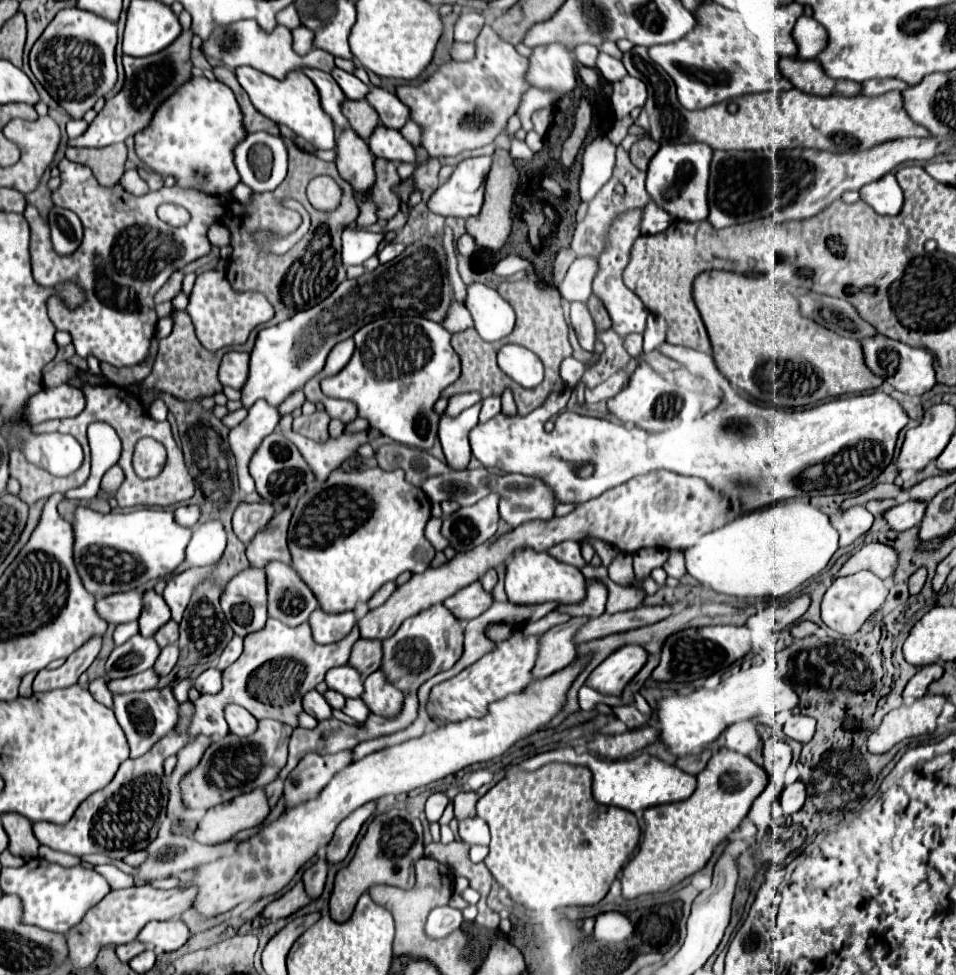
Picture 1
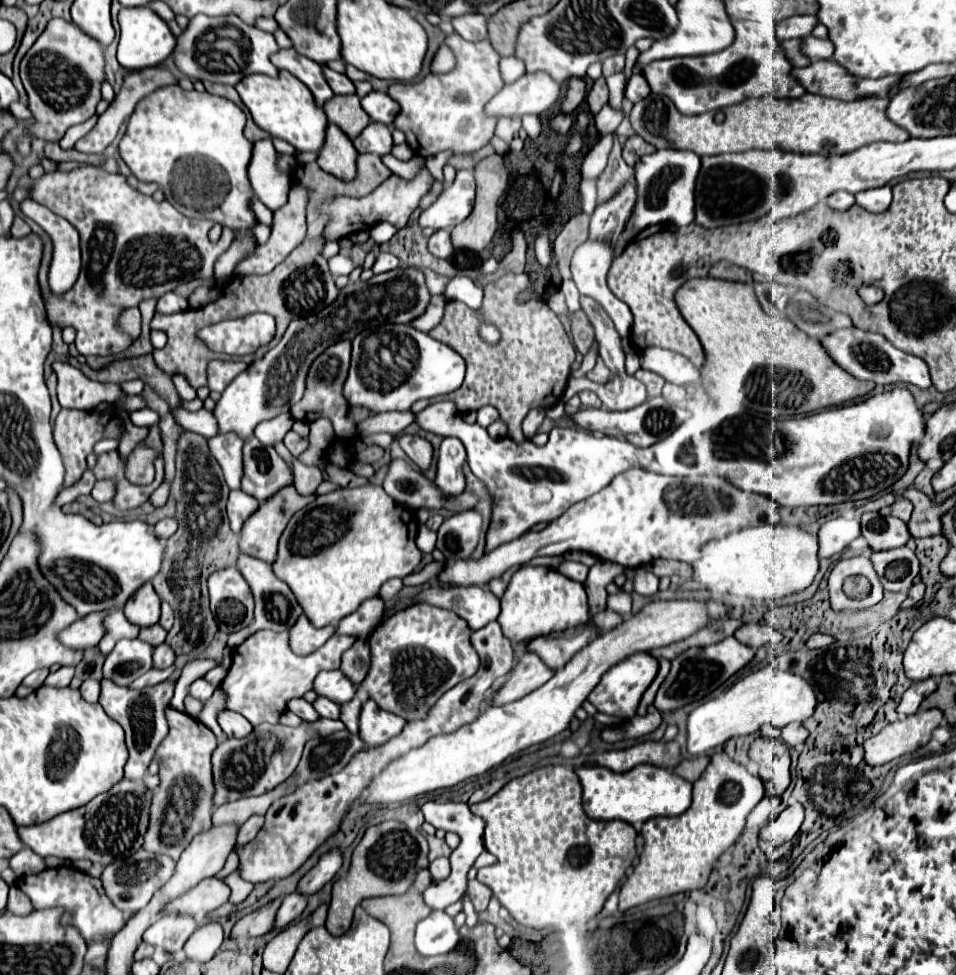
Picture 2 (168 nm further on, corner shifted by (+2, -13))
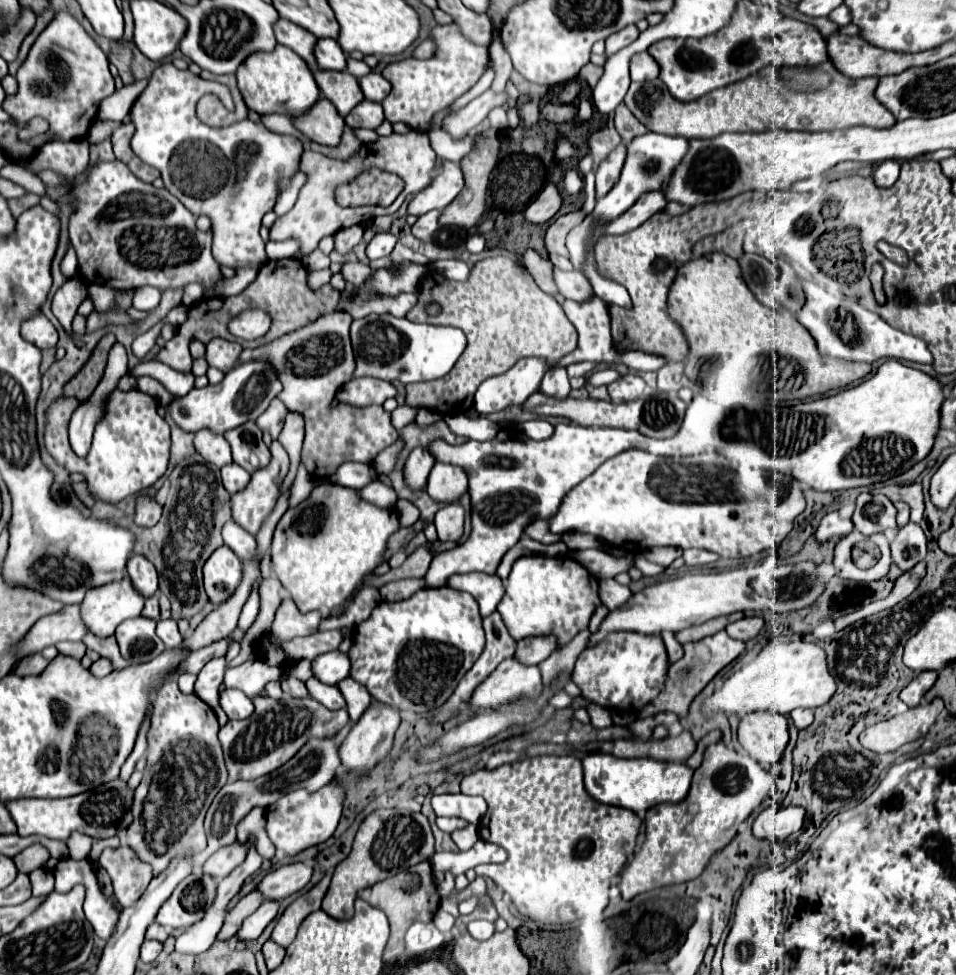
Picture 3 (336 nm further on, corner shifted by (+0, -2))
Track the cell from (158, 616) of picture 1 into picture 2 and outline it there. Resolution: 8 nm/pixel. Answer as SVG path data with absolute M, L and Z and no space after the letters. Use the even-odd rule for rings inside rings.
M144 583L124 605L124 613L128 621L138 627L148 627L158 623L160 619L160 597L156 595L152 583Z

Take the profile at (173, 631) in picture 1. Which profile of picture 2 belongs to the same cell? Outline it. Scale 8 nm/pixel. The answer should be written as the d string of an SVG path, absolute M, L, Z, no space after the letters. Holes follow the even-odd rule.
M156 623L156 625L150 625L150 627L142 627L138 637L140 637L142 641L150 643L150 645L160 645L160 643L164 643L164 639L166 639L166 631Z

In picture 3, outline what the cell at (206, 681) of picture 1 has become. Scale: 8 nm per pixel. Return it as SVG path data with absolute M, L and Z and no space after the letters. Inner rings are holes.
M214 658L210 660L198 674L198 680L194 684L194 692L200 700L204 700L210 708L218 708L218 688L224 680L226 660Z

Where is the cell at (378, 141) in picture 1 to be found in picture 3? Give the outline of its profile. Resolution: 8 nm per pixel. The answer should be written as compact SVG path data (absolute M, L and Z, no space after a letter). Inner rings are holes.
M364 100L360 106L354 108L354 112L348 114L348 118L344 122L346 122L348 128L376 130L384 122L384 110L382 110L380 104Z

